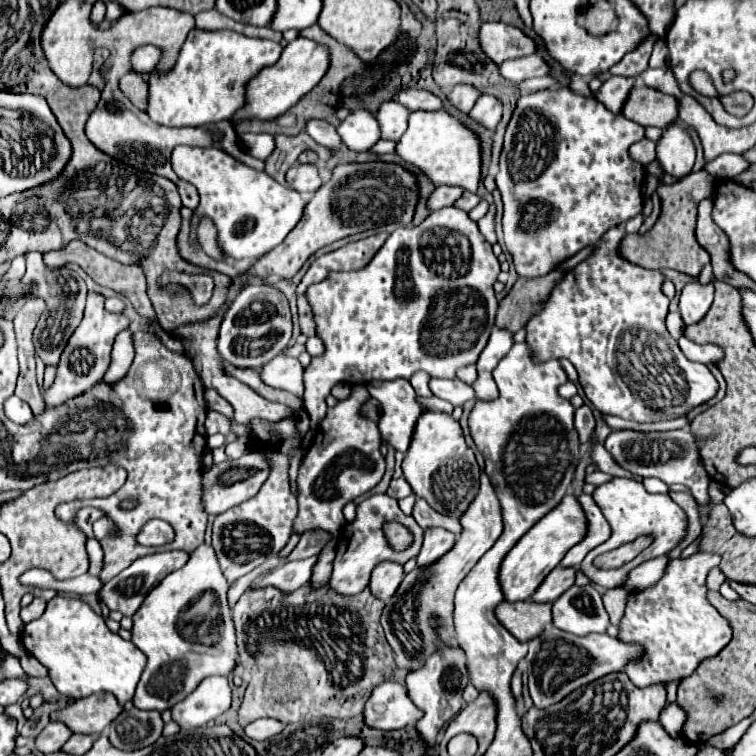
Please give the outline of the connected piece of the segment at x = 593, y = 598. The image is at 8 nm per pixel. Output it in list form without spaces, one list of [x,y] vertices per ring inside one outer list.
[[[592,584],[570,586],[552,604],[552,622],[556,628],[576,636],[606,632],[610,624],[600,594],[594,590]]]

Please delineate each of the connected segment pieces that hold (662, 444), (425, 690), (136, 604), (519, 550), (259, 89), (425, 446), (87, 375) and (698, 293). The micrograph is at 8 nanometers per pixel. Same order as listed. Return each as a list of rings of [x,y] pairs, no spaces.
[[[612,430],[604,442],[604,448],[612,454],[612,458],[642,478],[658,478],[666,484],[684,484],[690,488],[696,500],[706,498],[706,488],[710,478],[704,472],[704,464],[700,460],[694,436],[688,430],[670,430],[670,432],[636,432],[636,430]]]
[[[454,644],[448,648],[448,652],[436,652],[436,656],[430,656],[424,664],[424,668],[418,668],[406,676],[406,690],[412,704],[424,712],[424,716],[414,724],[420,740],[426,744],[426,750],[434,750],[436,738],[444,722],[452,720],[460,708],[462,708],[462,690],[468,684],[468,672],[464,668],[464,654]]]
[[[170,550],[170,552],[158,552],[158,554],[144,556],[144,558],[136,560],[132,566],[128,566],[122,574],[118,574],[118,576],[114,576],[110,582],[106,582],[106,584],[100,588],[98,596],[100,596],[100,600],[102,600],[110,610],[118,610],[118,612],[122,612],[124,616],[132,616],[132,614],[140,608],[140,604],[142,604],[142,600],[148,596],[148,592],[150,592],[168,572],[174,572],[174,570],[182,568],[182,564],[186,564],[186,562],[188,562],[188,554],[182,552],[182,550]]]
[[[570,494],[564,496],[564,500],[548,512],[548,516],[540,518],[518,542],[516,546],[504,556],[500,570],[498,570],[498,582],[504,594],[504,600],[508,602],[520,602],[528,600],[532,592],[540,586],[540,580],[562,560],[564,552],[572,548],[572,544],[578,544],[584,538],[584,514],[578,504],[578,500]]]
[[[296,38],[294,42],[290,42],[280,60],[274,66],[262,68],[258,72],[258,76],[254,76],[246,86],[246,100],[244,106],[236,112],[236,116],[232,118],[232,124],[240,124],[242,120],[276,120],[280,114],[284,114],[286,110],[290,110],[304,94],[308,94],[324,76],[324,72],[328,70],[328,50],[312,40],[304,40],[304,38]]]
[[[424,410],[420,414],[410,448],[404,456],[402,470],[414,494],[424,498],[428,504],[432,504],[432,508],[442,514],[452,514],[458,518],[478,492],[480,468],[474,458],[474,452],[468,448],[458,420],[444,412]]]
[[[90,292],[90,300],[86,302],[84,318],[82,318],[80,326],[74,330],[74,334],[70,336],[70,340],[68,340],[62,356],[60,356],[56,380],[44,392],[44,402],[48,406],[62,404],[62,402],[70,400],[70,396],[78,396],[80,392],[86,392],[92,384],[96,384],[96,380],[100,380],[108,368],[114,338],[124,328],[128,328],[128,318],[124,318],[122,314],[106,312],[104,310],[104,298],[100,294]]]
[[[698,280],[688,282],[680,294],[680,314],[684,324],[692,324],[702,320],[708,312],[714,296],[714,280],[708,284],[700,284]]]

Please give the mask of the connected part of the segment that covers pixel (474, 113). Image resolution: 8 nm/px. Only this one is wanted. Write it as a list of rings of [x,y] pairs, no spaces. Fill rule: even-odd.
[[[480,96],[478,102],[474,104],[474,108],[468,114],[474,122],[478,122],[480,126],[494,130],[502,118],[502,104],[500,100],[494,100],[494,96]]]

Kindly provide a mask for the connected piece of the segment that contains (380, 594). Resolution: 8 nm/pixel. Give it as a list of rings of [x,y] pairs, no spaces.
[[[384,560],[384,562],[380,562],[380,564],[374,566],[368,588],[370,588],[370,592],[372,592],[378,600],[388,602],[388,596],[392,596],[392,592],[396,592],[396,588],[398,588],[402,576],[404,576],[402,564]]]

